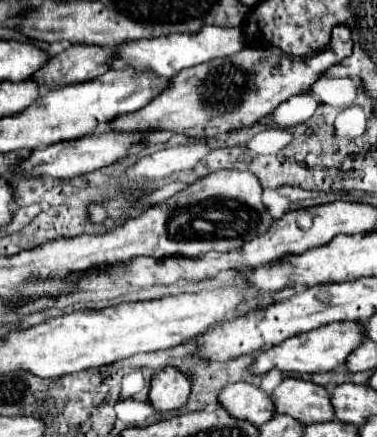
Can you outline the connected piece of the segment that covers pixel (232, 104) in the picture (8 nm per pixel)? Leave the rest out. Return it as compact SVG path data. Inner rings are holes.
M344 25L334 27L332 41L326 49L322 49L314 55L308 55L308 57L290 57L290 55L284 55L284 51L280 51L278 47L268 47L268 49L246 47L238 55L212 59L208 63L180 71L170 81L170 87L164 89L158 97L154 97L146 107L142 107L140 111L134 111L132 115L116 117L112 123L108 123L108 127L118 129L118 131L148 131L148 129L166 131L166 129L172 129L172 131L178 131L178 133L184 133L184 135L190 135L196 139L210 139L210 137L216 137L218 133L228 133L228 131L240 129L240 127L252 127L264 115L270 115L280 103L284 103L292 95L310 91L310 87L324 75L324 71L328 67L340 63L350 53L352 53L352 37L350 37L348 27L344 27Z

